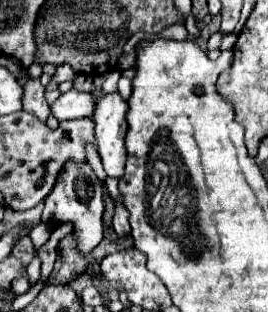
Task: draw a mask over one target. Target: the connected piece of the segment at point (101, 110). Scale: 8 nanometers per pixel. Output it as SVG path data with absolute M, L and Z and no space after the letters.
M109 93L97 101L97 109L93 115L97 151L101 155L105 173L117 179L123 175L127 159L127 149L125 149L127 111L129 111L127 101L121 99L119 93Z

